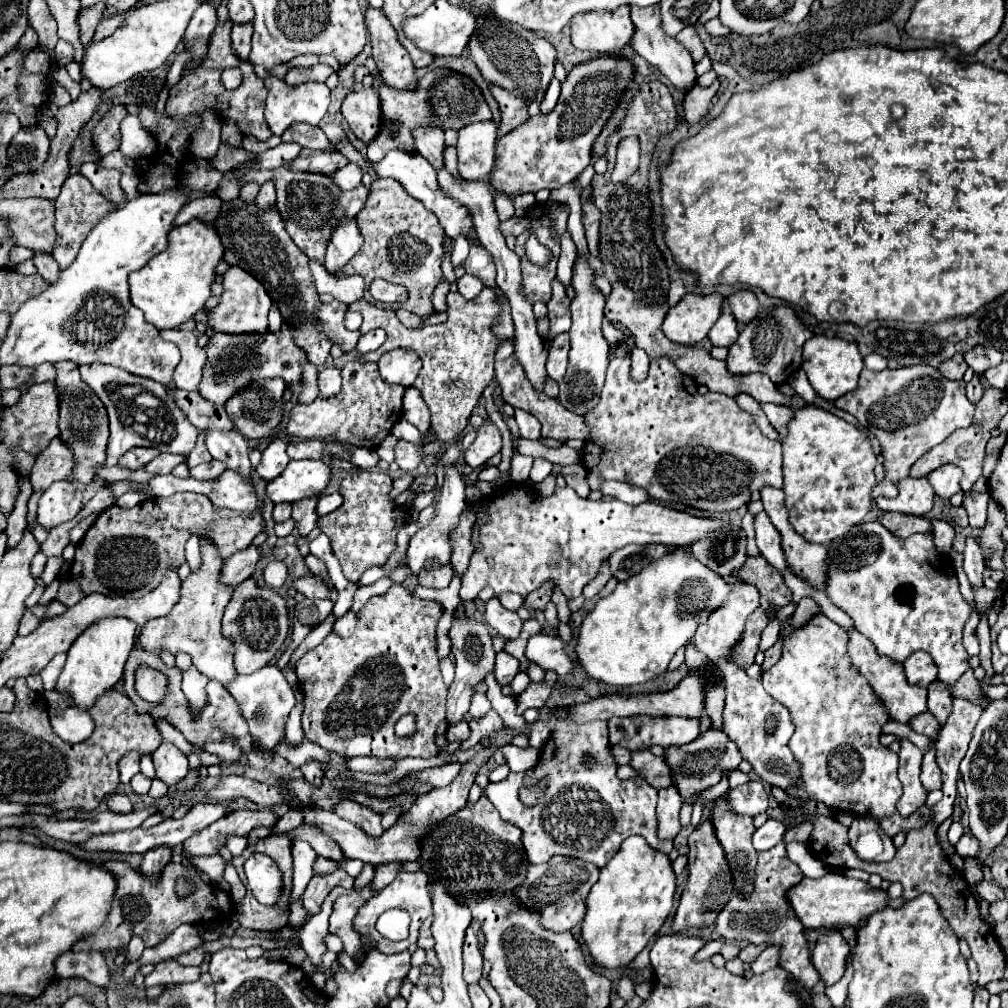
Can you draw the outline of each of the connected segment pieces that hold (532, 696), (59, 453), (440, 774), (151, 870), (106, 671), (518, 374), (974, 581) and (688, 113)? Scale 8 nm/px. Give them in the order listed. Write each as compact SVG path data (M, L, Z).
M548 671L542 683L530 683L530 685L526 687L526 691L520 693L520 695L516 697L518 713L522 715L522 713L524 713L526 709L530 709L530 707L534 707L534 709L542 709L542 707L546 705L548 697L550 697L550 693L554 691L556 681L558 681L558 675L556 675L554 671L552 671L552 673Z
M60 437L52 441L36 459L28 479L34 487L34 491L46 491L52 483L64 481L72 471L72 453L64 443L60 443Z
M450 763L450 765L444 765L444 767L426 769L422 773L410 773L404 779L426 781L426 783L432 783L434 787L446 787L458 775L458 771L460 771L460 763Z
M156 847L146 851L144 861L140 865L140 873L146 875L148 881L158 881L162 869L166 867L166 863L172 859L172 849L170 847Z
M124 617L102 619L100 623L94 623L90 631L84 631L84 635L80 635L70 647L66 665L54 689L60 693L68 693L72 697L72 707L88 711L102 693L112 689L122 679L124 663L136 643L136 629L138 627Z
M510 355L508 359L504 361L496 361L496 379L500 383L500 389L502 389L502 397L508 405L512 407L518 407L518 409L524 409L532 415L536 415L536 419L540 419L542 423L542 437L550 437L550 439L560 439L560 441L566 441L566 439L586 439L588 437L588 427L584 427L584 419L576 413L570 413L568 409L562 407L560 401L552 401L550 397L542 395L540 391L536 391L532 387L532 383L528 381L526 373L524 373L524 367L518 363L516 355Z
M966 535L966 549L964 549L964 571L970 579L972 587L982 587L982 571L984 571L984 557L976 537Z
M712 83L710 87L694 85L694 89L688 89L684 95L684 119L688 123L698 123L708 113L708 103L718 91L718 83Z

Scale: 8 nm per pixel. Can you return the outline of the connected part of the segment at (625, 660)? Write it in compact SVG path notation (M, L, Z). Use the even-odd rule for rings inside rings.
M680 549L648 565L640 575L620 581L608 597L598 599L580 625L574 647L576 657L584 671L596 681L616 687L646 683L666 671L674 653L694 637L696 627L708 619L712 607L724 601L724 595L728 595L724 579ZM694 581L706 587L708 597L704 601L686 595L686 587L696 587L686 583Z

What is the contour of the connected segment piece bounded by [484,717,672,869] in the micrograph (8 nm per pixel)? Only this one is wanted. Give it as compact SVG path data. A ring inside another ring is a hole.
M562 717L556 721L556 731L550 735L548 743L542 747L540 761L534 769L528 769L524 773L510 773L504 781L500 783L488 783L484 789L484 795L490 799L490 803L498 809L500 817L504 821L510 821L512 825L522 829L522 845L526 849L528 861L532 865L546 863L554 855L568 855L576 857L582 861L588 861L596 865L598 869L604 867L620 849L622 841L628 839L630 835L640 835L646 839L646 843L660 851L660 853L670 853L672 843L664 843L656 839L656 789L646 783L644 777L636 775L630 779L620 779L616 775L616 763L614 757L608 749L608 723L606 721L592 721L592 723L568 723L568 717ZM584 757L590 757L590 763L582 763ZM546 779L546 791L540 803L528 807L520 805L520 787L530 787L536 785L538 781Z

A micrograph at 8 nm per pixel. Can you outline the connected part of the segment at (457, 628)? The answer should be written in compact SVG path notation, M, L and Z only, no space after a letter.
M472 617L464 619L454 619L452 629L450 629L450 639L452 639L452 653L456 659L456 675L448 691L448 701L446 701L446 719L448 723L460 723L464 721L464 715L470 709L472 695L476 693L476 685L486 679L486 675L494 667L494 649L492 649L492 637L486 629L486 625L474 621Z

